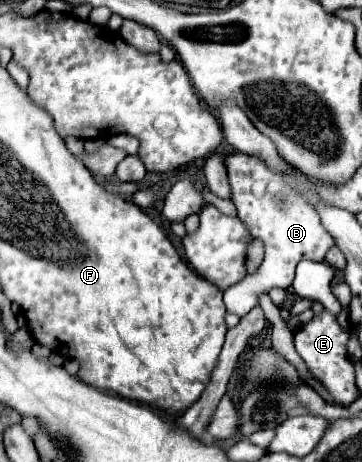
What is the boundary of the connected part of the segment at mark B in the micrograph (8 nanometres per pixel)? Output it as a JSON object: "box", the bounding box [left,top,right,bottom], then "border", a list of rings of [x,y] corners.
{"box":[224,152,334,316],"border":[[[232,152],[224,156],[228,180],[232,186],[232,202],[236,204],[238,218],[246,222],[250,236],[260,238],[266,248],[266,258],[260,266],[260,270],[252,276],[242,278],[242,282],[236,282],[224,292],[224,304],[226,310],[244,316],[254,306],[258,306],[258,294],[268,292],[270,288],[290,288],[294,280],[294,270],[300,260],[314,260],[322,262],[326,252],[334,246],[334,238],[322,228],[322,222],[318,218],[318,212],[306,202],[304,196],[300,196],[296,190],[292,190],[288,184],[284,184],[284,178],[280,174],[274,174],[260,158]]]}

